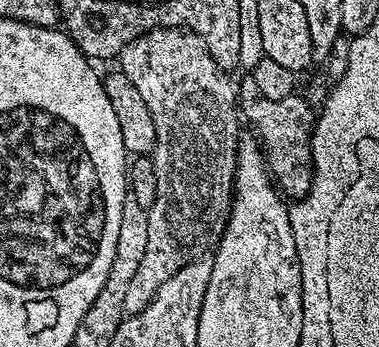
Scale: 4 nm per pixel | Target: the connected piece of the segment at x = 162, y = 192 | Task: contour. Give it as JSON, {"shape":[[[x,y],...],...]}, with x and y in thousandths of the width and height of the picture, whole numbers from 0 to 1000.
{"shape":[[[425,81],[398,98],[346,115],[317,147],[311,196],[354,236],[375,294],[396,305],[396,340],[406,340],[412,418],[398,432],[406,501],[417,513],[417,559],[391,602],[396,666],[385,695],[385,732],[332,833],[327,873],[330,914],[367,911],[375,893],[427,836],[427,813],[459,801],[470,778],[557,729],[580,697],[580,677],[602,648],[602,620],[612,614],[612,556],[623,501],[623,409],[636,389],[636,349],[628,343],[628,265],[602,233],[604,210],[565,179],[554,144],[533,110],[512,92]]]}

